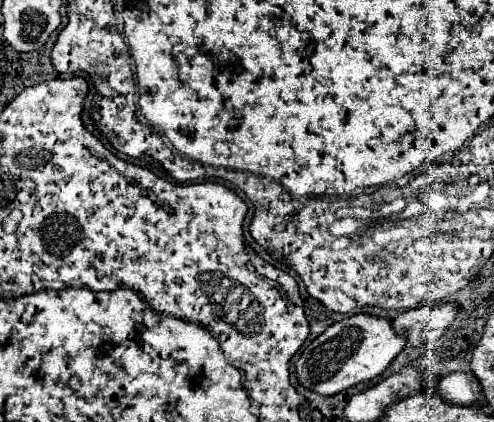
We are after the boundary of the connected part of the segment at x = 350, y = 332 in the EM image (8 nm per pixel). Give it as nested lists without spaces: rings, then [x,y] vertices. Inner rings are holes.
[[[355,314],[335,322],[319,334],[297,358],[295,374],[303,388],[313,390],[319,396],[333,396],[383,374],[405,344],[407,342],[403,342],[403,338],[399,338],[391,328],[391,320]]]

